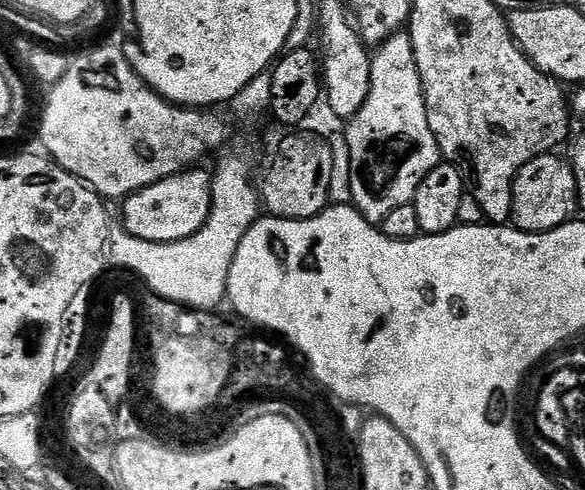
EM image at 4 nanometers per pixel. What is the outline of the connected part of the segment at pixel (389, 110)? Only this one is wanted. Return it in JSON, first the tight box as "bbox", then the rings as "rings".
{"bbox":[343,34,442,225],"rings":[[[411,34],[391,35],[375,48],[370,93],[362,109],[347,120],[346,127],[343,134],[350,145],[352,203],[369,223],[378,225],[398,205],[412,202],[418,185],[442,161],[440,146],[430,129]]]}

